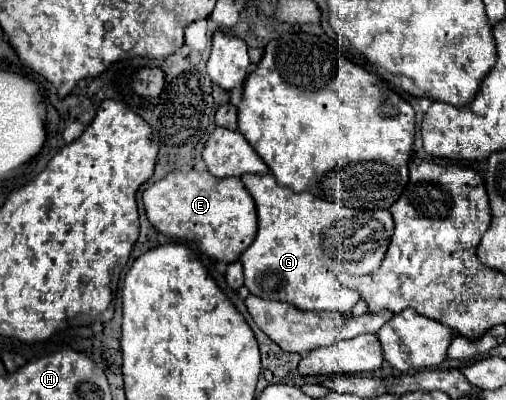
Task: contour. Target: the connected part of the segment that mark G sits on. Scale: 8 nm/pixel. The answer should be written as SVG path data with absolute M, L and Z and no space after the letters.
M244 174L242 184L256 202L258 234L240 254L244 286L266 300L292 304L302 312L350 312L360 294L340 282L340 274L372 274L378 270L394 220L388 210L354 210L326 202L310 192L292 192L278 186L272 174Z

